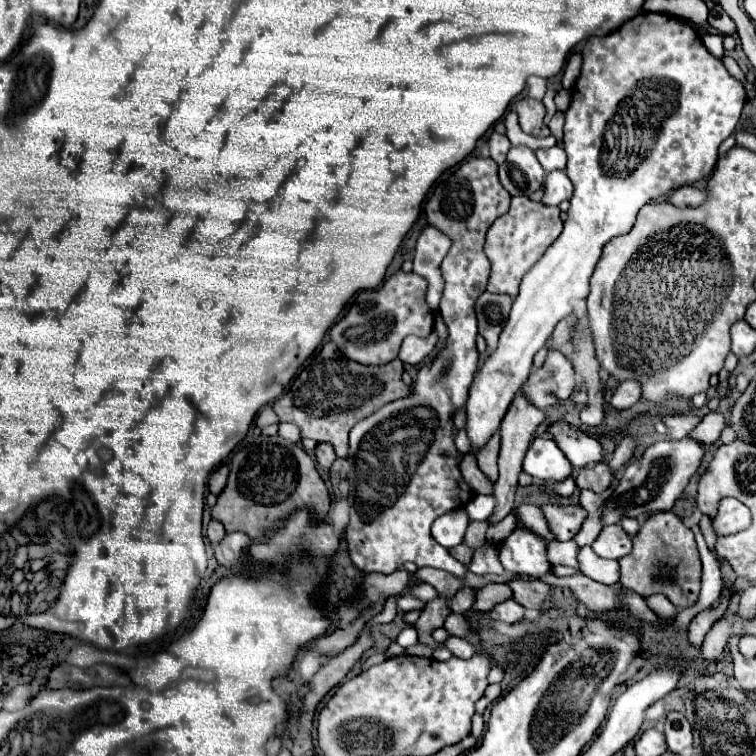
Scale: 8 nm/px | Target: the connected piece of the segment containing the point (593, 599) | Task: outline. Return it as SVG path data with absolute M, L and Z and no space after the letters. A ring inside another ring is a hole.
M549 572L541 578L550 586L569 586L573 598L585 606L591 616L601 616L605 612L621 608L621 590L623 586L617 582L613 586L599 584L583 574L573 574L569 577L556 577Z

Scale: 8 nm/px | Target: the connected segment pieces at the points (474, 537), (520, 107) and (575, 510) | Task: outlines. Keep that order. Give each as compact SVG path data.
M477 520L469 522L465 538L463 538L463 544L469 546L469 548L473 548L473 550L479 548L479 546L483 546L485 544L485 532L487 532L487 528L489 526L485 522L477 522Z
M525 96L525 98L521 98L521 100L515 102L515 110L519 114L519 124L521 124L521 128L527 134L539 136L539 138L549 134L545 122L543 122L547 110L545 110L545 106L543 106L541 100L533 100L533 98Z
M545 504L541 506L541 512L547 520L547 526L555 540L567 542L571 540L577 530L581 528L587 512L579 506L555 506L555 504Z

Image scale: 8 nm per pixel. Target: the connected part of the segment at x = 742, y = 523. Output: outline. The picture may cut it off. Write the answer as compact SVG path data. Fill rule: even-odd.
M723 498L719 502L715 518L711 520L711 526L713 526L717 536L737 534L737 532L741 532L741 530L751 526L751 512L739 500Z

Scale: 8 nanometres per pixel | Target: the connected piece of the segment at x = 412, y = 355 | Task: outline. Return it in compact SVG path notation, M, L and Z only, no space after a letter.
M431 334L429 338L415 338L415 336L407 336L401 344L401 352L399 358L405 364L419 364L437 344L437 336Z

